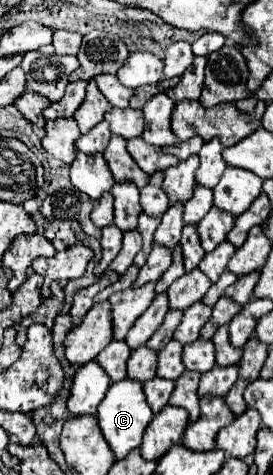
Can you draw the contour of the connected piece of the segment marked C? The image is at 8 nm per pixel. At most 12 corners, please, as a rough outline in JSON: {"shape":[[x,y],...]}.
{"shape":[[111,383],[97,409],[101,431],[123,459],[153,419],[143,383]]}

